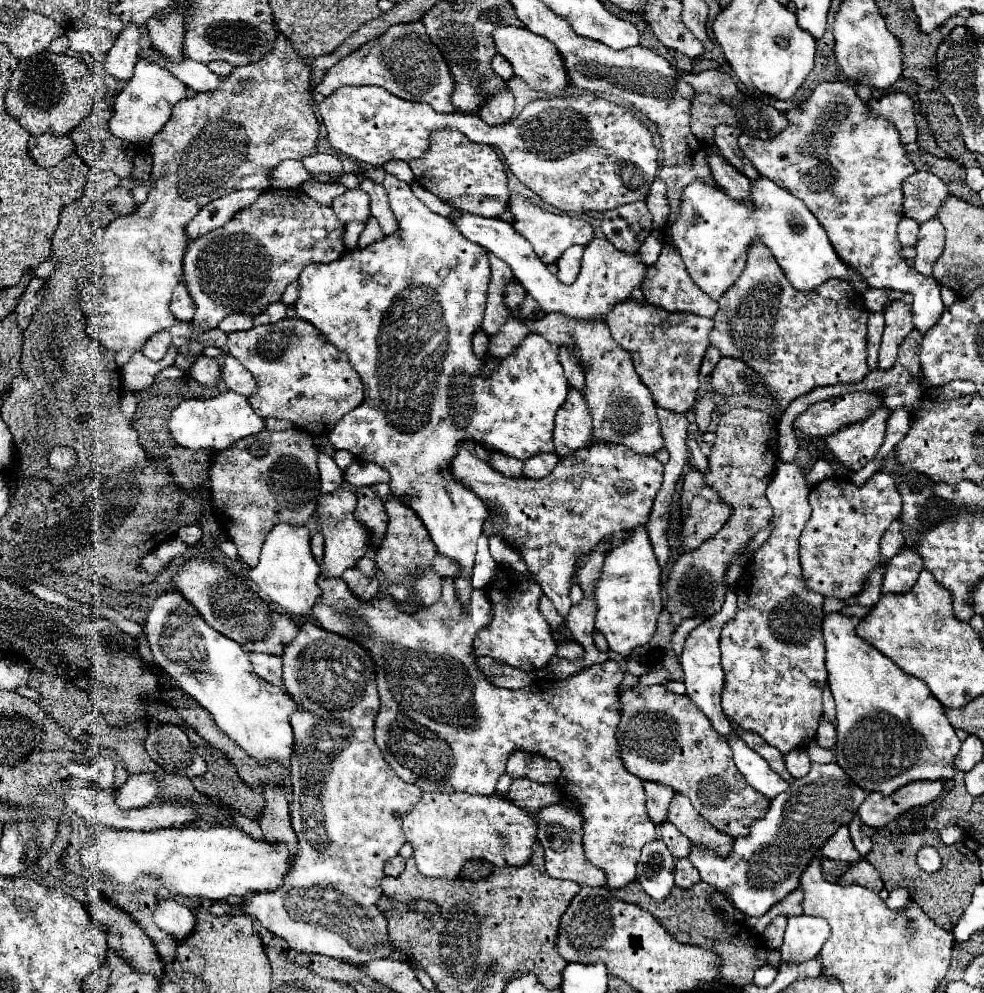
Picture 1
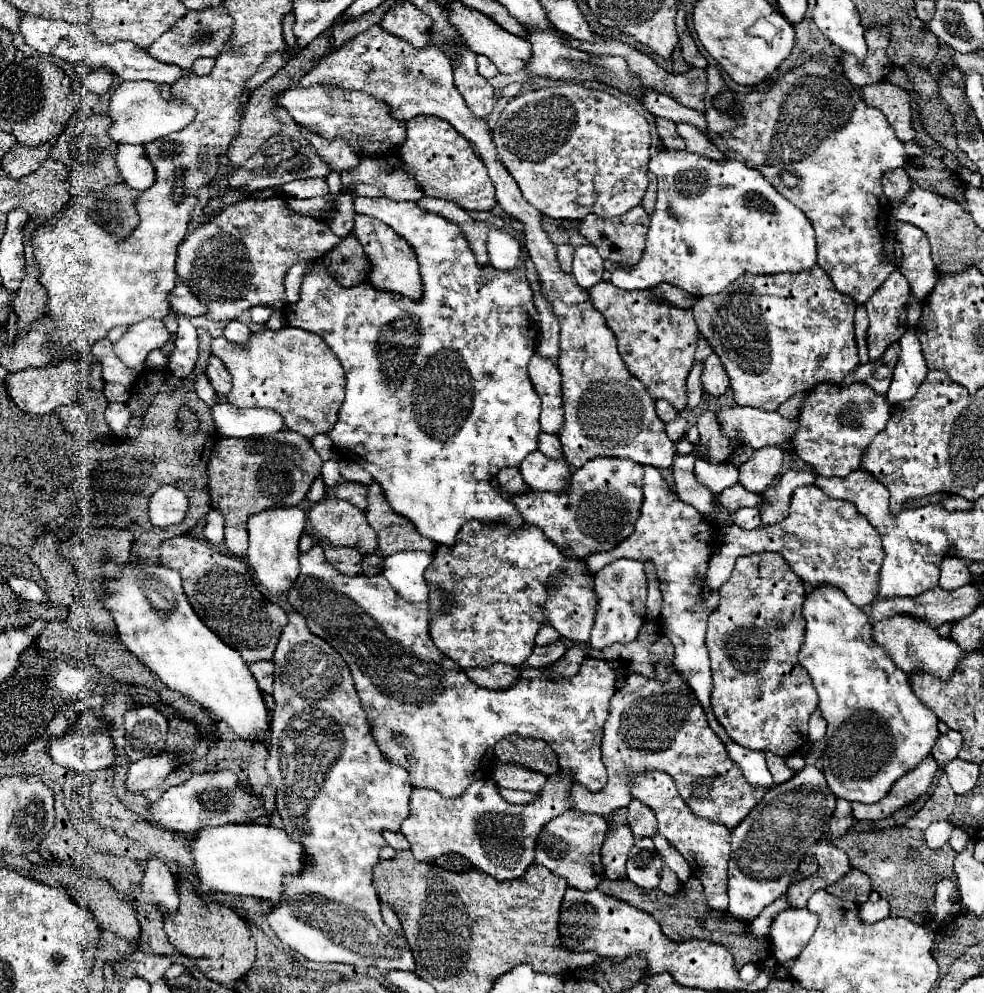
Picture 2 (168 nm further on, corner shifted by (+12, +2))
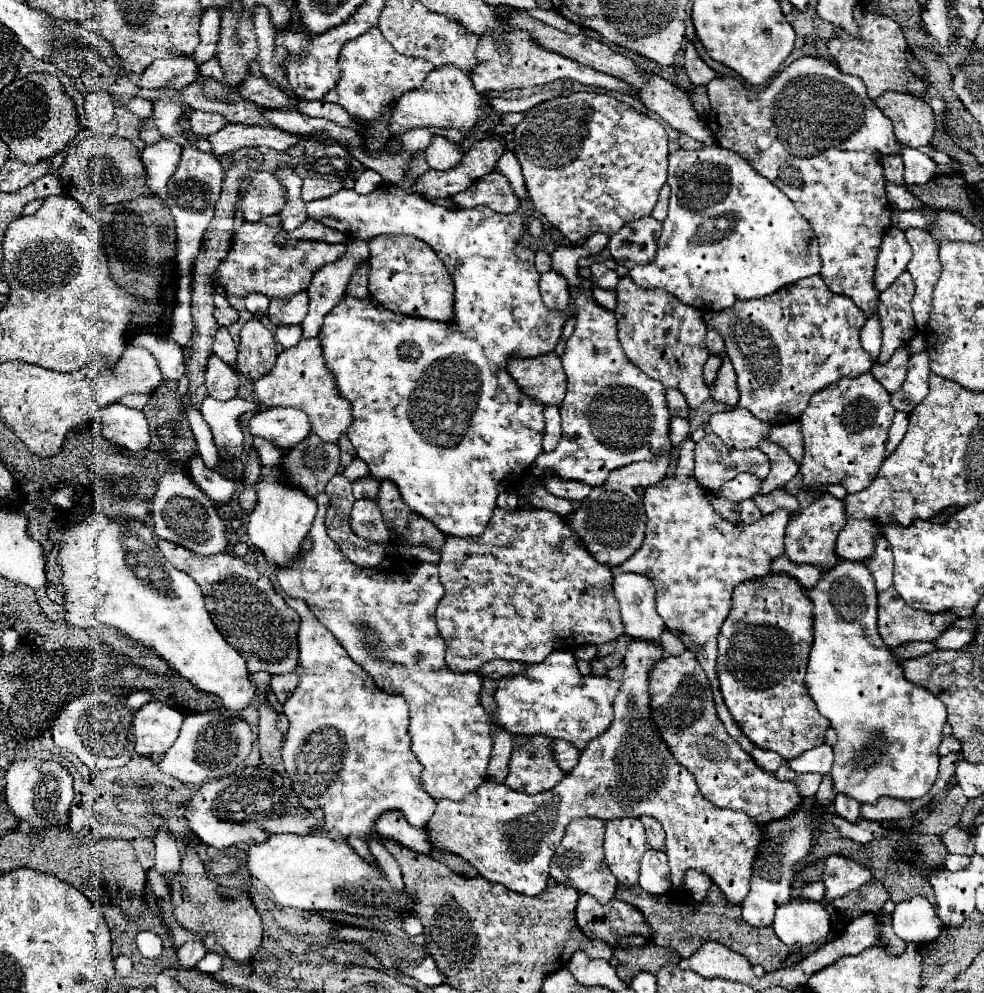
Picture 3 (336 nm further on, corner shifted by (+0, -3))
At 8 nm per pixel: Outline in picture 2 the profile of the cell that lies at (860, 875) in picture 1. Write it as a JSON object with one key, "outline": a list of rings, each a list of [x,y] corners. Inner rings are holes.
{"outline":[[[850,869],[846,877],[838,879],[826,891],[830,891],[832,895],[836,895],[840,899],[850,899],[850,901],[856,901],[858,905],[862,905],[862,903],[868,901],[868,895],[870,895],[872,887],[870,887],[868,875],[864,875],[858,869]]]}

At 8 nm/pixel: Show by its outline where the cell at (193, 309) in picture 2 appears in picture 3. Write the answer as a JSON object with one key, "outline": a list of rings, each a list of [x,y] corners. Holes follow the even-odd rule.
{"outline":[[[216,294],[216,314],[214,314],[214,318],[218,320],[218,324],[230,326],[238,320],[238,312],[234,310],[234,306],[224,296]]]}

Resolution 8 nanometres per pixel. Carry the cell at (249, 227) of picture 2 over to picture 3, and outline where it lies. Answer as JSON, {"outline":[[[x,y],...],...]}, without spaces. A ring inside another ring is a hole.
{"outline":[[[276,218],[260,220],[260,222],[242,222],[236,234],[234,246],[230,248],[226,260],[218,270],[218,286],[224,288],[226,294],[248,296],[250,292],[262,292],[270,298],[288,300],[292,294],[302,292],[310,286],[314,272],[322,266],[340,260],[346,252],[344,244],[326,244],[326,242],[308,242],[308,240],[288,240],[286,246],[276,246],[274,238],[282,232]]]}

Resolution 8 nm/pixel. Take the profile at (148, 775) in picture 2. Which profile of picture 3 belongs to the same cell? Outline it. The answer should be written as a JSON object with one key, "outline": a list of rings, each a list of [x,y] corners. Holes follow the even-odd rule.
{"outline":[[[226,708],[202,710],[188,714],[184,718],[178,740],[166,752],[166,756],[160,760],[158,766],[164,774],[174,776],[180,782],[204,784],[228,776],[230,772],[236,770],[236,766],[242,766],[242,762],[252,752],[252,746],[254,732],[250,730],[250,724],[242,718],[240,712],[228,712]]]}

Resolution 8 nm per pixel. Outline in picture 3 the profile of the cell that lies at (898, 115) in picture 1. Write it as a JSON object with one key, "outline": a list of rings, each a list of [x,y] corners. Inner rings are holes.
{"outline":[[[884,92],[874,102],[880,106],[884,116],[892,120],[894,134],[902,144],[910,148],[930,144],[936,126],[934,112],[924,100],[900,92]]]}

